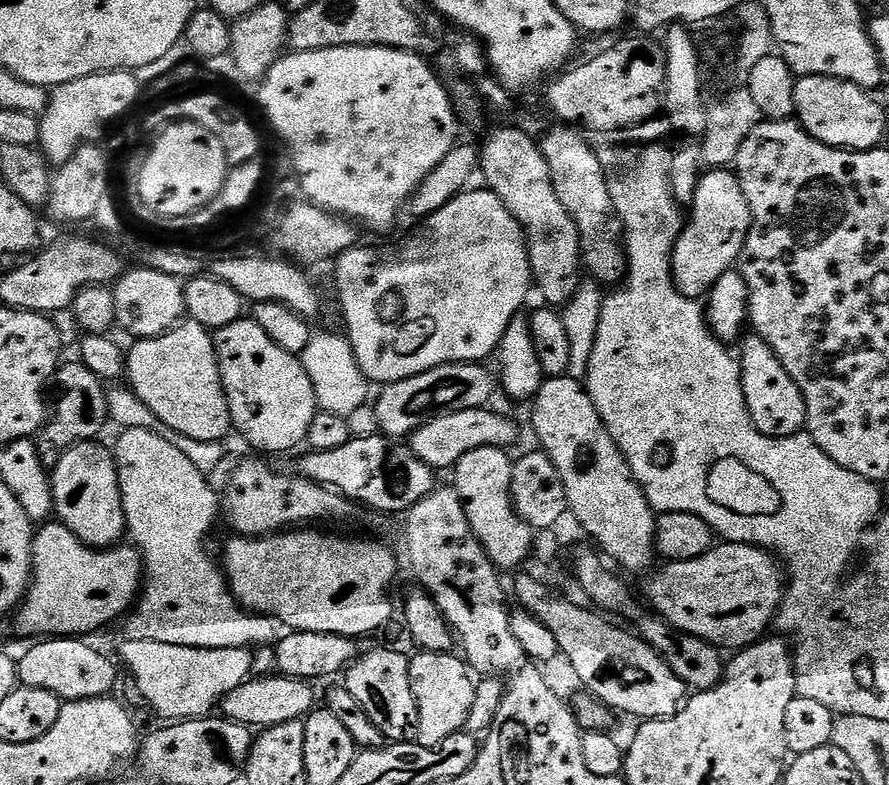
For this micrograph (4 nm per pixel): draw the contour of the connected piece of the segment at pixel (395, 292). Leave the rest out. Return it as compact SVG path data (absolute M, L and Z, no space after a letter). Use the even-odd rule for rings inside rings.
M465 190L459 196L453 197L448 204L442 206L436 213L430 215L423 221L424 229L421 232L413 234L409 240L404 240L396 248L396 256L392 252L375 252L372 248L363 248L357 246L350 251L344 252L335 261L336 267L336 288L340 291L340 308L344 311L344 320L348 323L346 335L352 349L356 355L356 363L364 371L364 376L373 385L383 386L393 384L406 378L414 378L414 374L422 374L431 368L437 368L443 364L475 364L477 362L487 361L487 356L491 357L495 353L497 346L500 344L502 334L506 334L506 326L521 311L524 299L528 296L528 287L533 287L532 267L528 261L528 241L524 239L524 230L520 223L506 210L506 206L498 199L491 190L484 192L472 192ZM364 271L373 272L376 280L364 280ZM420 311L428 312L428 324L432 327L432 356L420 356L416 348L412 348L412 343L416 340L416 319L420 316Z

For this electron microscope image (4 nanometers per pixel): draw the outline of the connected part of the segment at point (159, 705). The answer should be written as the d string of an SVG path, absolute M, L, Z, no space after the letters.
M130 639L123 643L119 663L128 667L141 698L168 722L213 715L222 701L253 675L252 652L247 648L202 650L194 646L166 646L166 642Z

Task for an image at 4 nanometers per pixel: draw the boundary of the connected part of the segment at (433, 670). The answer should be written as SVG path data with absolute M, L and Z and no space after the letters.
M420 650L416 654L416 657L413 655L408 661L410 690L414 690L414 702L418 706L418 726L416 727L415 743L427 748L433 748L442 742L446 742L446 738L450 738L467 725L470 718L470 706L474 703L477 681L472 680L473 673L470 671L469 665L459 655L456 655L457 657L452 656L451 651L428 652Z

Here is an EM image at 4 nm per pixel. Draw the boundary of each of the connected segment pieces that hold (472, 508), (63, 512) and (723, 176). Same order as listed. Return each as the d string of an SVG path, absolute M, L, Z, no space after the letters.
M482 446L482 450L470 450L470 454L465 454L457 462L454 475L454 487L460 496L462 506L466 510L466 518L470 522L470 530L474 530L474 538L486 550L486 554L492 559L497 569L516 568L527 556L533 555L534 530L516 512L516 507L512 504L512 466L513 457L508 457L509 453L503 448L491 448Z
M100 443L76 444L74 447L68 448L60 455L60 460L56 463L56 467L51 469L50 475L52 477L52 493L56 503L54 512L59 523L65 524L88 547L102 549L119 545L123 541L120 539L125 539L128 523L124 517L116 457L109 445L107 448L106 445Z
M727 167L712 168L701 175L690 211L692 217L689 220L687 217L672 252L672 277L683 296L700 300L707 297L722 274L737 267L752 225L752 215L740 180L735 171Z

